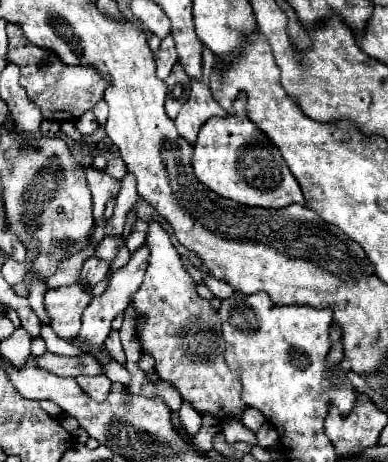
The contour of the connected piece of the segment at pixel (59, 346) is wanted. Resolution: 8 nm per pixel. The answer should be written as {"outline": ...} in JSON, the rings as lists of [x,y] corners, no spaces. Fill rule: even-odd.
{"outline":[[[41,322],[41,338],[47,342],[47,350],[53,352],[53,354],[63,354],[63,356],[79,356],[81,350],[77,350],[73,344],[69,344],[69,340],[61,340],[57,338],[49,324],[43,324]]]}

